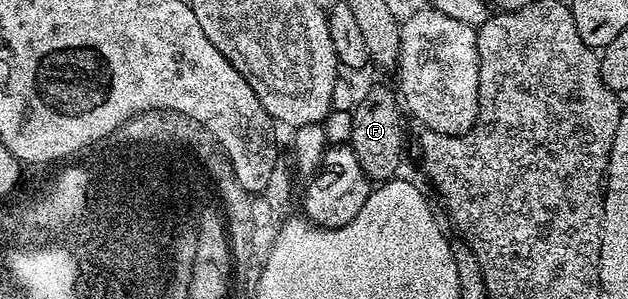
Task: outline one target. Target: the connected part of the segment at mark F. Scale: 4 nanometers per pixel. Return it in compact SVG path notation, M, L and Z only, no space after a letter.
M393 84L390 85L372 86L359 99L358 106L355 107L354 114L350 117L350 138L348 138L348 144L354 150L364 175L371 183L392 181L399 176L398 168L402 165L402 148L406 145L406 133L402 130L402 113L404 117L404 109L400 104L400 97L396 92L395 86Z

